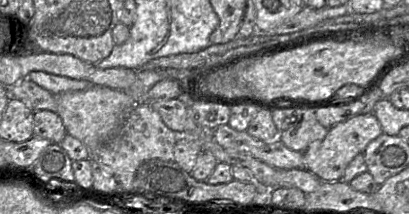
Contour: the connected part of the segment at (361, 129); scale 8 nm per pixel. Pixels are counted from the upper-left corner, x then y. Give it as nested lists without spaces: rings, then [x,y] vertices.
[[[373,113],[359,114],[344,122],[334,125],[321,141],[313,142],[303,152],[304,168],[318,176],[322,182],[336,182],[342,179],[349,163],[360,153],[364,153],[367,145],[383,133],[381,125]]]

